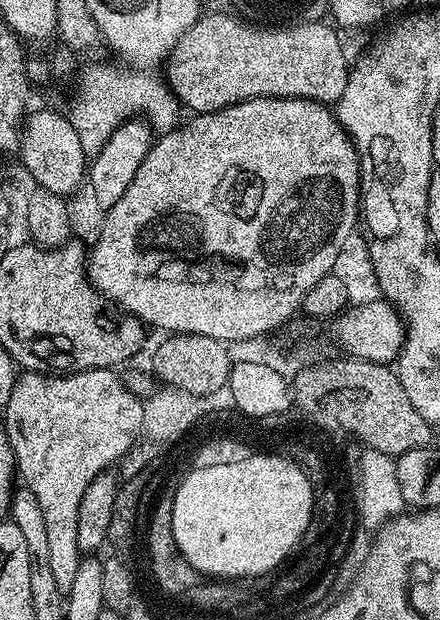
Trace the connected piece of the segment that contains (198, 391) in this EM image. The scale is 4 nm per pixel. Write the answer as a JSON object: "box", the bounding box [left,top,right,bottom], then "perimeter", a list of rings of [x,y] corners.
{"box":[151,334,231,398],"perimeter":[[[169,334],[162,339],[159,350],[155,350],[151,354],[151,372],[154,377],[161,379],[162,385],[168,386],[176,391],[184,392],[185,395],[194,398],[209,398],[226,387],[229,383],[229,369],[231,367],[231,359],[229,360],[229,352],[226,341],[216,340],[215,338],[207,338],[203,334]]]}

